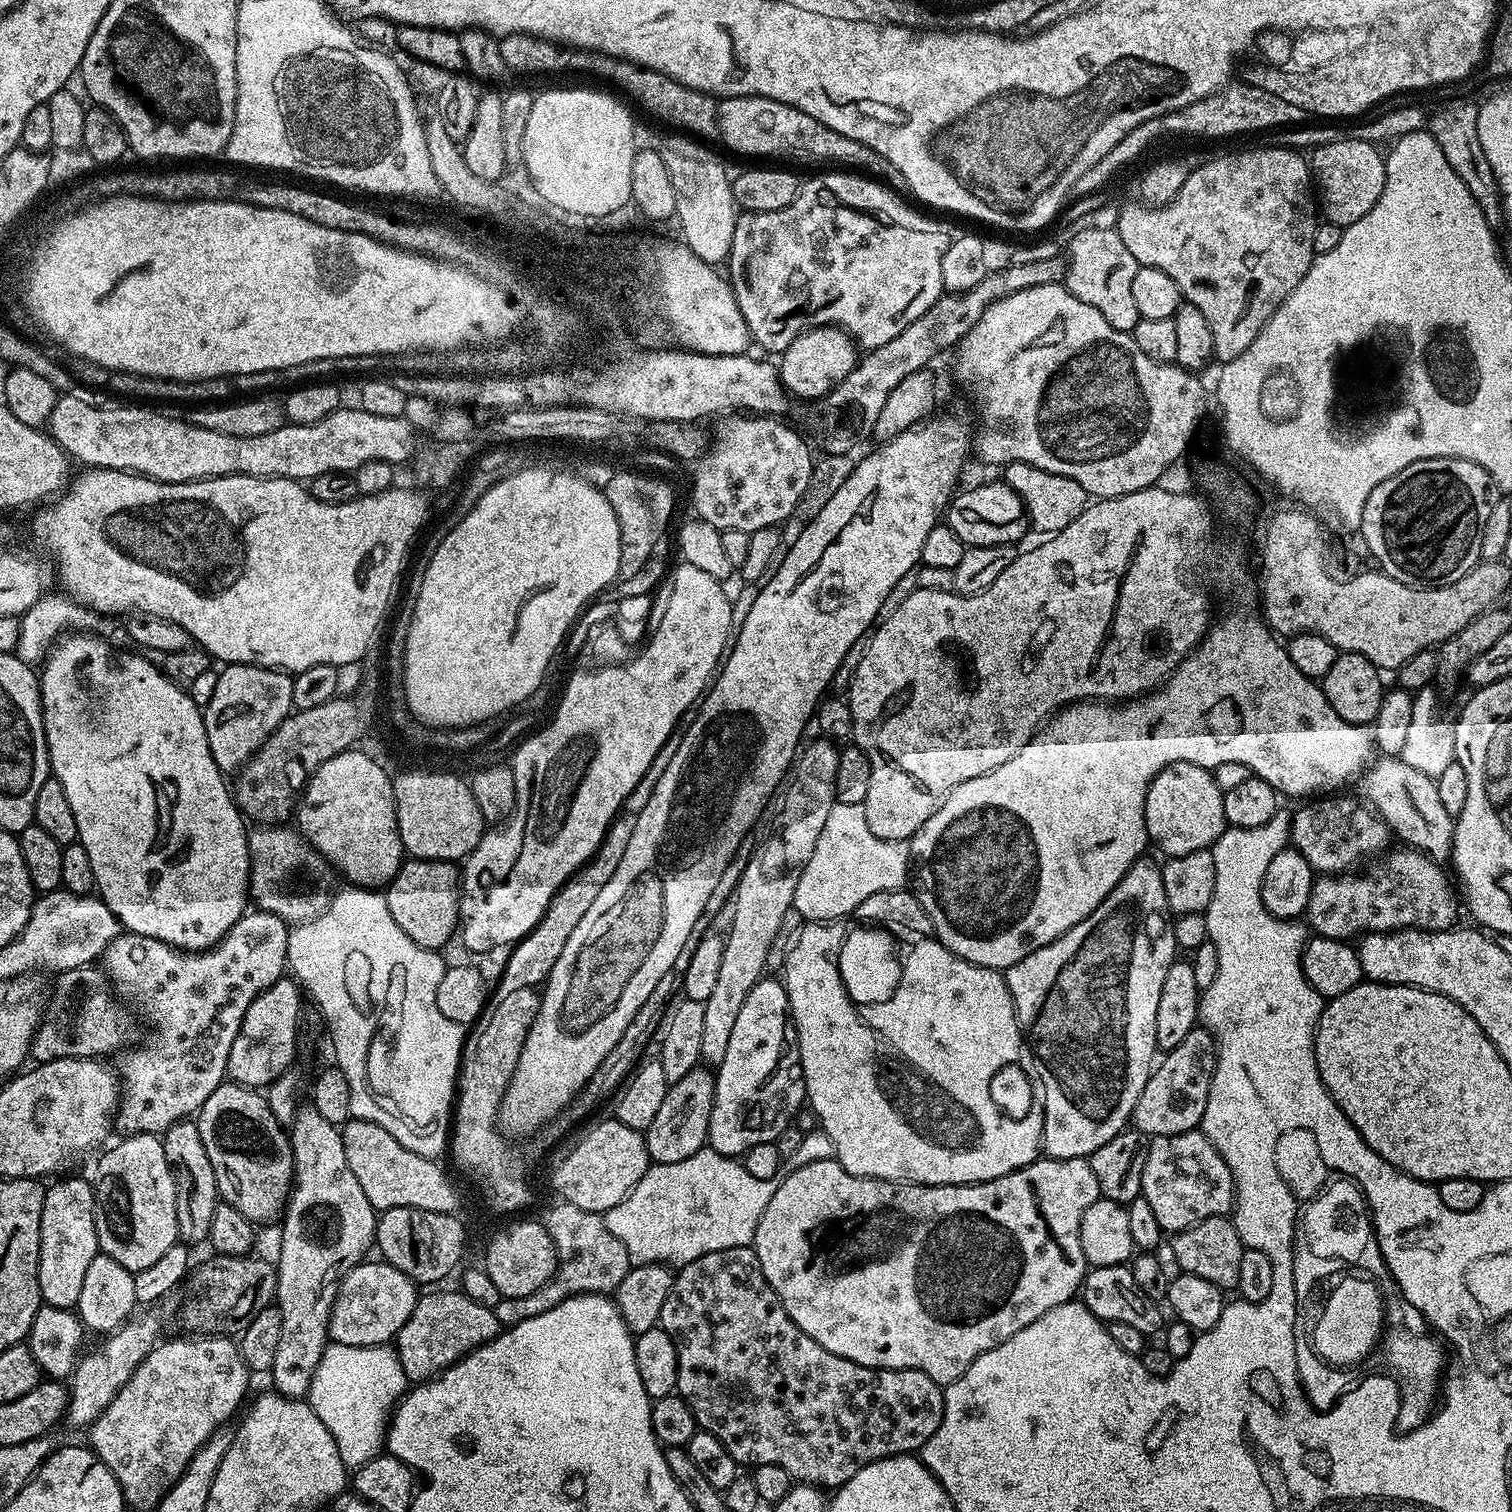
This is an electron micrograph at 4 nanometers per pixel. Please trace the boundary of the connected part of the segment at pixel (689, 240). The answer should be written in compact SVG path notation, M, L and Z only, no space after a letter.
M684 138L681 144L659 145L658 151L670 174L670 186L674 186L676 203L675 223L680 223L683 243L702 262L713 266L725 263L734 242L734 226L738 209L732 193L730 172L727 172L710 153L699 148L691 139Z

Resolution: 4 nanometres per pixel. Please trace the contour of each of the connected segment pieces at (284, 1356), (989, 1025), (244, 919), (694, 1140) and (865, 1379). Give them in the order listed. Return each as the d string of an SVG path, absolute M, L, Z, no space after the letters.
M304 1102L297 1107L296 1115L293 1116L290 1121L290 1143L292 1146L292 1187L288 1194L287 1205L282 1213L284 1225L280 1228L280 1261L275 1261L274 1264L276 1270L276 1295L274 1297L274 1304L275 1307L280 1309L282 1326L278 1330L278 1346L274 1350L274 1362L272 1363L271 1369L273 1372L273 1389L275 1389L279 1395L304 1398L307 1397L308 1387L312 1381L314 1370L322 1358L325 1348L327 1348L330 1343L328 1319L332 1313L332 1303L340 1289L340 1281L345 1272L349 1272L353 1266L361 1263L361 1261L365 1259L364 1251L366 1251L368 1247L370 1249L373 1247L376 1238L378 1212L366 1198L366 1194L362 1194L362 1186L359 1185L358 1178L354 1178L354 1173L350 1171L350 1165L346 1162L346 1150L342 1150L340 1128L330 1122L326 1122L326 1118L322 1118L322 1114L318 1114L318 1110L312 1107L311 1103Z
M804 922L801 923L800 933L796 936L796 941L793 942L792 945L788 948L788 957L784 960L784 976L782 975L782 983L784 989L786 990L786 994L788 995L788 1010L792 1013L792 1024L796 1028L796 1037L798 1038L798 1050L800 1051L800 1065L802 1066L802 1074L804 1075L804 1090L806 1093L807 1103L812 1104L812 1108L816 1111L816 1116L820 1119L819 1127L826 1133L830 1134L830 1142L834 1142L834 1150L836 1151L836 1159L839 1160L842 1167L847 1170L850 1174L854 1174L855 1176L872 1176L875 1180L891 1180L893 1182L903 1182L905 1184L981 1184L982 1182L986 1182L987 1180L993 1180L994 1178L1002 1178L1006 1174L1010 1174L1011 1172L1017 1172L1020 1168L1026 1167L1028 1164L1034 1163L1042 1152L1042 1141L1044 1138L1044 1106L1043 1103L1038 1102L1038 1097L1041 1095L1042 1088L1039 1083L1030 1084L1026 1088L1027 1096L1026 1096L1026 1104L1020 1112L1014 1112L1006 1103L1002 1102L997 1094L996 1088L992 1083L996 1080L996 1075L999 1074L1003 1068L1009 1068L1010 1071L1022 1076L1024 1074L1032 1074L1038 1070L1038 1065L1036 1063L1036 1057L1032 1055L1031 1048L1028 1047L1024 1033L1020 1030L1020 1024L1016 1020L1016 1011L1014 1010L1014 1006L1012 1005L1012 995L1010 994L1010 990L1006 986L1006 982L1004 981L1004 973L1003 971L987 968L986 966L978 966L977 964L972 964L968 960L963 960L962 958L958 958L953 954L951 950L945 944L941 944L939 940L935 938L920 938L915 941L916 944L912 949L908 952L908 957L903 957L902 965L903 968L901 970L901 978L900 984L897 986L896 993L889 998L886 1003L887 1010L892 1011L892 1017L888 1020L888 1028L892 1031L892 1040L887 1040L884 1037L884 1032L880 1028L876 1028L876 1024L872 1020L867 1020L866 1017L863 1016L861 1005L857 1004L852 1000L850 994L847 992L846 986L843 984L843 980L839 974L839 947L838 942L844 940L846 935L846 928L843 923L840 922Z
M248 910L216 945L202 952L185 952L158 938L127 930L121 931L114 942L106 946L102 957L104 975L111 982L117 997L137 1013L140 1011L152 1027L144 1048L134 1049L120 1068L123 1092L114 1113L114 1124L117 1129L121 1128L121 1133L129 1136L136 1136L139 1132L163 1134L171 1124L199 1113L206 1098L219 1084L225 1083L230 1046L240 1029L241 1018L257 994L285 973L288 930L289 925L282 918L269 912Z
M704 1066L690 1070L686 1078L678 1078L678 1082L669 1084L668 1093L662 1101L658 1115L644 1132L648 1158L652 1164L682 1162L682 1158L690 1158L690 1154L708 1144L708 1127L715 1093L715 1075Z
M751 1246L714 1250L710 1254L698 1257L694 1262L683 1265L675 1273L670 1294L666 1294L666 1303L662 1306L659 1327L664 1328L666 1334L670 1334L670 1338L676 1342L676 1353L678 1354L676 1392L690 1406L697 1425L703 1431L714 1434L718 1438L718 1442L722 1442L722 1446L726 1446L728 1453L736 1459L737 1465L773 1464L782 1466L782 1470L786 1470L792 1475L793 1481L815 1484L824 1490L835 1490L850 1478L854 1478L854 1474L858 1474L858 1470L870 1466L870 1462L887 1456L919 1453L942 1422L944 1388L926 1374L909 1368L862 1366L858 1362L850 1362L838 1354L830 1354L830 1350L818 1346L818 1342L814 1342L814 1338L810 1338L793 1322L790 1314L786 1314L778 1294L772 1289L770 1282L766 1282L766 1274L762 1274L762 1266L758 1262L756 1249Z

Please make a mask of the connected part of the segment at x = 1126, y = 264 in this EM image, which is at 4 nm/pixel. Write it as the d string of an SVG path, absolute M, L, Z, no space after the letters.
M1084 226L1068 244L1062 283L1070 294L1074 294L1074 298L1078 298L1078 302L1094 306L1094 310L1098 310L1098 314L1102 314L1114 330L1130 334L1141 320L1133 293L1134 274L1138 274L1141 267L1134 254L1126 250L1126 242L1122 242L1115 228L1098 230Z

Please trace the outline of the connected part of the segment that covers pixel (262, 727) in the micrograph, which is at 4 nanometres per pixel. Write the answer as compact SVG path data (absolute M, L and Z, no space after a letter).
M229 664L218 673L214 694L202 708L206 742L210 742L210 754L221 772L236 774L293 711L292 676L278 668L259 668L257 664Z

